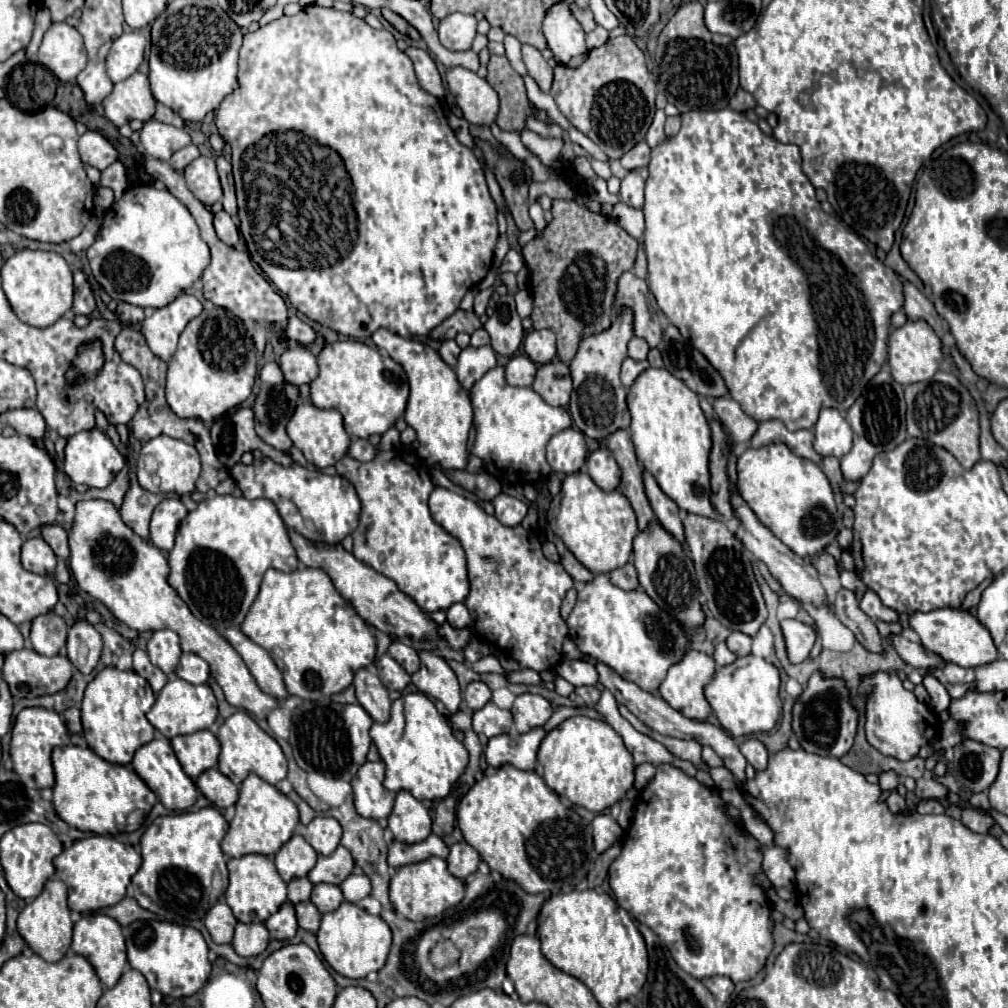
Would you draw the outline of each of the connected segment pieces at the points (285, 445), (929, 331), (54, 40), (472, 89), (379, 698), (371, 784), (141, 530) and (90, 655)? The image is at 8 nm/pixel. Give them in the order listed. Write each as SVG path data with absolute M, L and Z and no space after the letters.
M277 384L277 386L261 386L261 392L255 400L255 430L257 436L269 446L289 452L293 442L285 432L285 424L289 416L293 416L293 408L297 406L299 388L293 384Z
M909 320L905 326L893 330L889 334L889 370L893 380L899 384L915 384L929 380L941 366L943 354L941 354L941 342L933 328L925 320Z
M67 22L51 24L39 46L39 62L47 66L61 82L73 84L77 74L87 64L81 34Z
M451 68L447 70L447 84L469 124L491 126L497 120L499 94L487 84L487 80L465 68Z
M361 668L355 672L353 686L357 690L359 704L369 712L375 722L387 722L391 716L391 698L375 672Z
M365 762L351 780L355 810L359 816L379 820L391 814L395 794L383 786L383 778L385 778L383 762Z
M135 480L131 482L131 488L125 496L125 504L121 506L121 518L123 522L143 540L149 540L149 522L155 506L163 500L163 496L151 494L143 490Z
M79 620L71 626L67 636L67 656L77 670L89 674L101 656L103 640L93 624L87 620Z

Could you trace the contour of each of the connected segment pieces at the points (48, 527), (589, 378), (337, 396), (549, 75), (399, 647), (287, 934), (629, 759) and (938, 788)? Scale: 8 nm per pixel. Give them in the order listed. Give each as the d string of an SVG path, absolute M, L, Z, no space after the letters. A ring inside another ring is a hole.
M45 524L41 526L41 536L43 540L53 548L57 556L63 556L65 560L69 558L69 544L67 544L67 532L59 524Z
M621 306L609 328L591 334L579 342L577 354L569 364L573 380L569 414L575 426L589 438L601 440L607 438L617 428L629 428L631 414L627 408L627 392L619 380L619 372L623 360L627 358L627 344L631 338L633 338L633 310L629 306Z
M335 342L327 344L319 358L319 376L311 386L311 402L317 408L335 408L341 412L349 436L367 438L371 434L385 434L397 418L403 416L409 400L409 384L405 370L389 356L363 342Z
M523 46L523 62L529 70L529 74L537 80L543 92L549 92L553 82L553 68L547 64L547 60L537 52L533 46Z
M395 640L391 646L389 646L389 654L409 672L409 674L415 674L419 668L421 668L421 660L419 660L419 654L413 646L407 646L399 640Z
M285 902L267 922L265 926L269 928L271 938L275 940L289 940L295 936L297 932L297 918L295 918L295 910L293 904Z
M587 716L567 718L545 736L535 770L559 796L595 814L619 802L635 782L635 762L623 738L607 722Z
M921 778L915 782L915 796L919 800L927 800L927 798L943 798L947 794L947 788L941 786L935 778Z

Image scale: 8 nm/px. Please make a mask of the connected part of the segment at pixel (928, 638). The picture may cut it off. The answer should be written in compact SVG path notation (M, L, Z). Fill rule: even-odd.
M953 608L933 610L927 614L915 612L915 614L911 614L909 622L911 622L911 628L919 634L921 644L947 662L953 662L963 668L975 668L975 666L991 664L993 660L999 658L993 638L989 636L989 630L985 626L981 626L979 620L975 616L971 616L969 612L953 610Z

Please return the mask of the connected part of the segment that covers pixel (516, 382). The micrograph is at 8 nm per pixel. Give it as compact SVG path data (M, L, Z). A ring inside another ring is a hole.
M513 356L505 366L505 378L511 386L531 386L537 366L527 356Z

